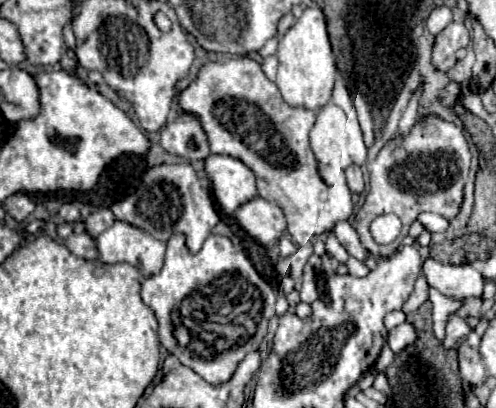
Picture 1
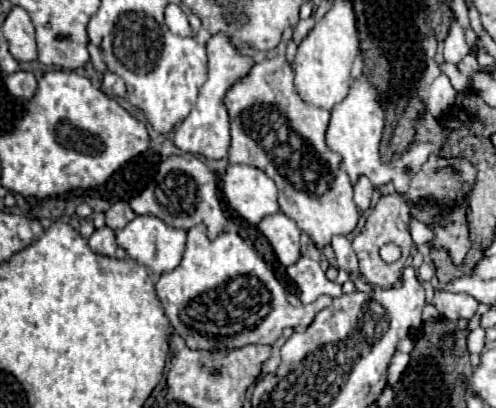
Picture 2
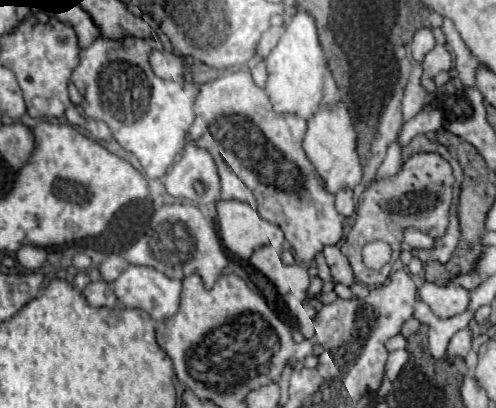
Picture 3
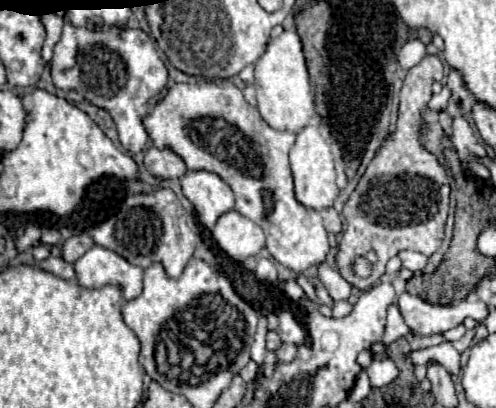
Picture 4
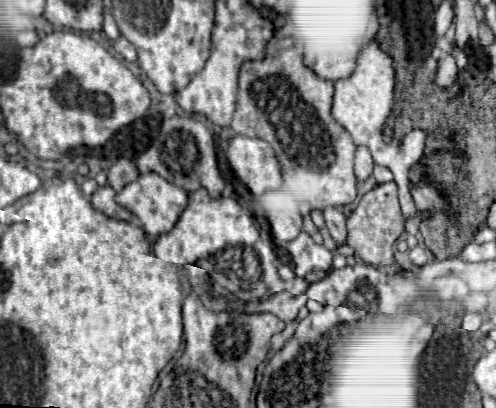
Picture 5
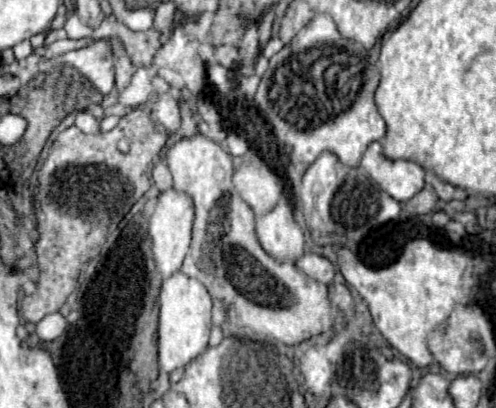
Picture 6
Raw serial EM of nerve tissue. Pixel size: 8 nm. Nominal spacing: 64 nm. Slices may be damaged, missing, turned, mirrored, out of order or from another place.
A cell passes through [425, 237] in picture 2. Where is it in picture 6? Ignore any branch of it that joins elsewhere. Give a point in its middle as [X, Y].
[87, 124]

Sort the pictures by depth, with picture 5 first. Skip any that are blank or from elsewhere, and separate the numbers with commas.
5, 2, 3, 1, 4, 6

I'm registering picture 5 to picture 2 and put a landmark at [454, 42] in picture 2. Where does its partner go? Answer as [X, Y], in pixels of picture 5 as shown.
[464, 26]

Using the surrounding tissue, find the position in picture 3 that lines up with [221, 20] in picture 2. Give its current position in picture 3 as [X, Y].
[189, 34]

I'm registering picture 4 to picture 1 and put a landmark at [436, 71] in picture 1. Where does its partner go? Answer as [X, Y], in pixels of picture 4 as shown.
[409, 106]

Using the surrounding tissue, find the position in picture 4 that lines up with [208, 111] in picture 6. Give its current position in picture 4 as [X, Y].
[300, 297]

